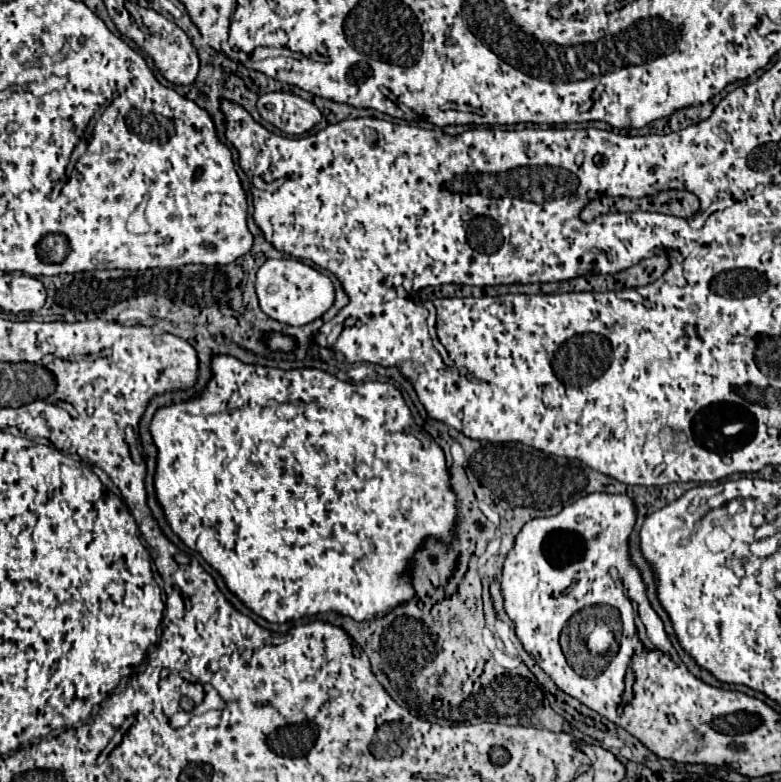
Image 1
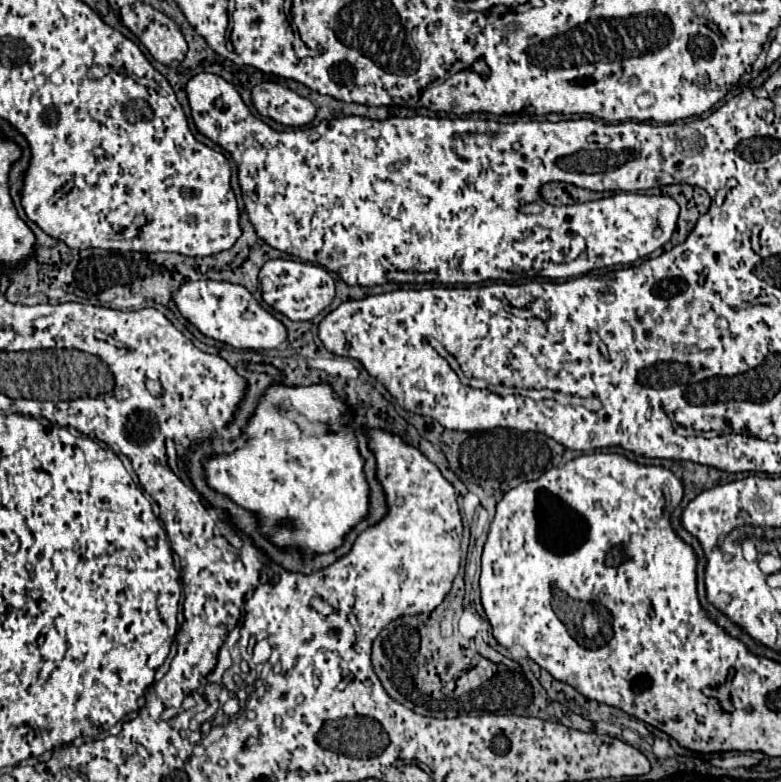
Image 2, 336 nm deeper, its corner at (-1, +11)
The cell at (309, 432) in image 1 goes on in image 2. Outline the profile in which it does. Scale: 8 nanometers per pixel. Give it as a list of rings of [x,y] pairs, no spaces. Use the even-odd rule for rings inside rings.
[[[279,383],[269,387],[259,401],[255,419],[245,425],[245,433],[249,435],[245,445],[231,455],[205,461],[209,485],[229,495],[241,507],[255,511],[261,519],[261,531],[269,535],[275,545],[297,547],[305,557],[333,551],[343,543],[345,533],[367,515],[369,501],[357,441],[353,435],[343,435],[327,427],[327,421],[335,419],[345,409],[347,405],[335,395],[331,385],[287,387]]]

